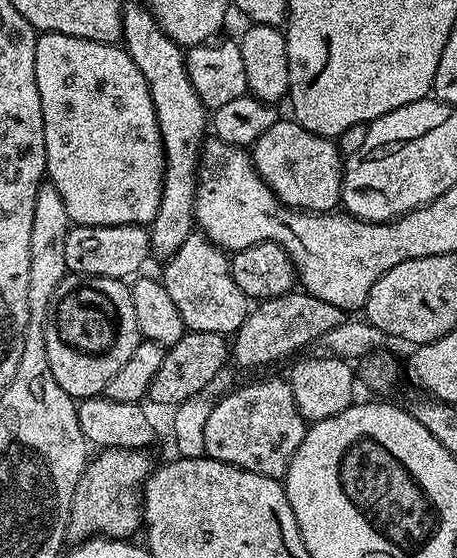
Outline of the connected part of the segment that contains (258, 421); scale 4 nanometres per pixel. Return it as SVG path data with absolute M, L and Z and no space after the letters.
M285 379L258 380L243 388L235 387L215 403L204 425L204 452L213 460L228 462L256 474L282 478L307 427Z

